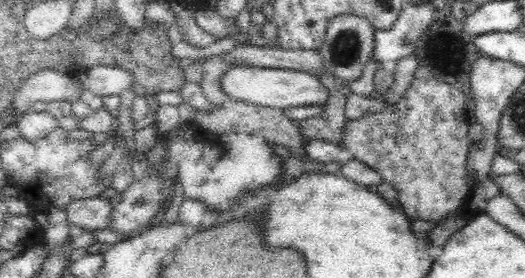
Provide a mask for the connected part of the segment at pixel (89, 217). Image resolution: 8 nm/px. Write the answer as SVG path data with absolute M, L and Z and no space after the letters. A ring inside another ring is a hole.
M97 196L74 199L64 207L66 219L74 231L96 231L110 228L110 211L113 205Z

